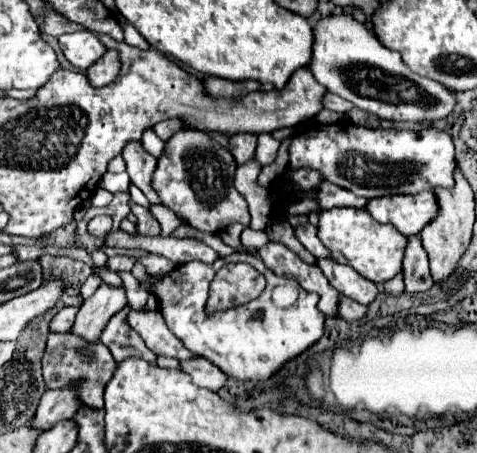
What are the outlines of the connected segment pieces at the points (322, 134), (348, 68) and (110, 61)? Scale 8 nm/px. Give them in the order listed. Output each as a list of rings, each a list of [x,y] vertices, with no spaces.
[[[313,124],[291,138],[289,144],[289,166],[317,170],[323,180],[333,182],[357,196],[379,198],[389,194],[417,194],[421,190],[433,190],[435,186],[453,186],[455,150],[453,140],[447,132],[433,126],[423,130],[395,130],[395,128],[367,128],[359,124]]]
[[[327,14],[319,18],[313,36],[313,58],[307,68],[327,92],[385,120],[433,122],[451,114],[455,96],[445,86],[431,82],[431,78],[413,74],[397,52],[381,46],[377,36],[351,14]]]
[[[109,50],[105,54],[105,58],[101,58],[101,62],[97,62],[97,66],[91,66],[87,70],[87,76],[93,82],[93,86],[105,86],[117,78],[119,68],[121,68],[121,62],[119,62],[117,50]]]

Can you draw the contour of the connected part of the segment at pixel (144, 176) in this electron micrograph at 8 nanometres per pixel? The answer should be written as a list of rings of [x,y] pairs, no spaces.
[[[127,142],[123,148],[123,158],[127,162],[127,174],[131,182],[143,190],[149,202],[161,204],[161,200],[157,198],[157,194],[153,194],[153,188],[149,186],[149,178],[153,176],[157,160],[143,148],[141,142]]]

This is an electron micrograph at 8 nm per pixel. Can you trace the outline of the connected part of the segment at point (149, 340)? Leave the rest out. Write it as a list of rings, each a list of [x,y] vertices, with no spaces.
[[[131,310],[127,316],[127,324],[143,338],[143,342],[151,352],[173,356],[177,360],[193,358],[193,354],[189,354],[185,346],[181,346],[181,340],[165,326],[165,320],[161,318],[159,310],[153,312]]]

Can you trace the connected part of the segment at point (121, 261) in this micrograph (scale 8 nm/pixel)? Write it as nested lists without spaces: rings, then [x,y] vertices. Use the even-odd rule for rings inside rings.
[[[119,254],[119,256],[113,256],[113,258],[107,260],[107,268],[113,270],[113,272],[119,272],[119,270],[127,270],[127,272],[131,272],[131,268],[133,268],[135,262],[137,262],[137,258]]]

